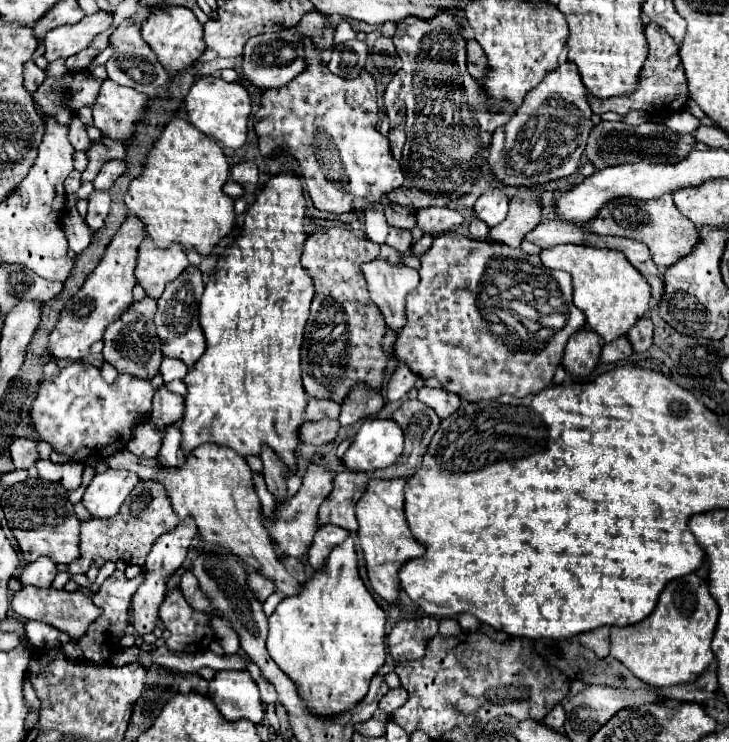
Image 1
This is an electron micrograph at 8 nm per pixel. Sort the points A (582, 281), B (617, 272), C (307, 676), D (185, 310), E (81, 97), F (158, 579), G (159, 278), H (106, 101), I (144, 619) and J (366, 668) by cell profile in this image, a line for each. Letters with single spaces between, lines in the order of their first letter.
A B
C J
D
E
F I
G
H

